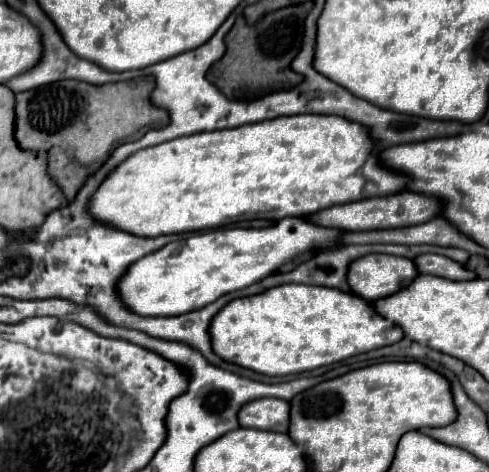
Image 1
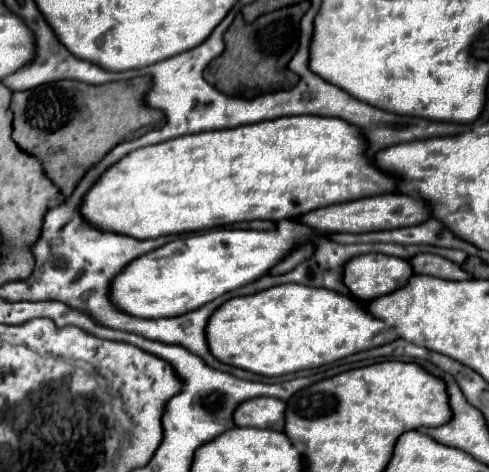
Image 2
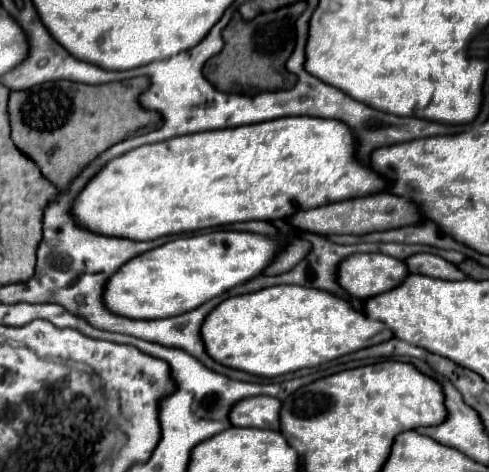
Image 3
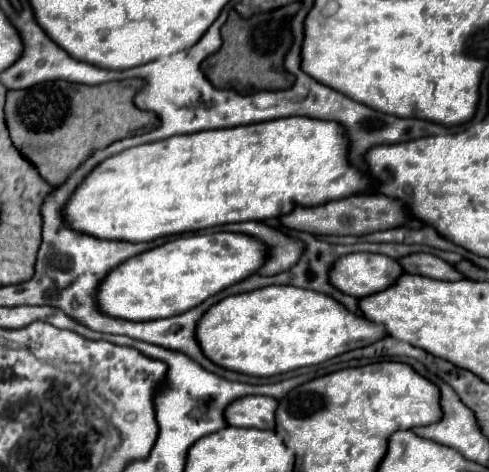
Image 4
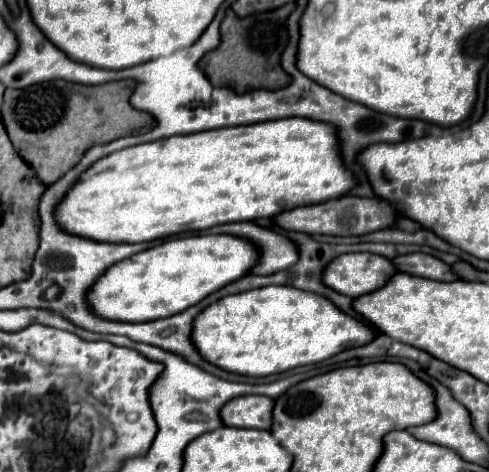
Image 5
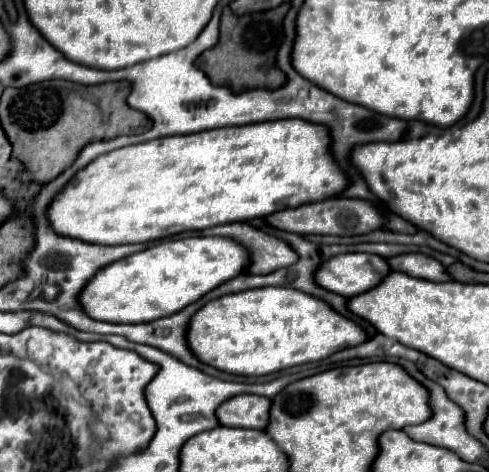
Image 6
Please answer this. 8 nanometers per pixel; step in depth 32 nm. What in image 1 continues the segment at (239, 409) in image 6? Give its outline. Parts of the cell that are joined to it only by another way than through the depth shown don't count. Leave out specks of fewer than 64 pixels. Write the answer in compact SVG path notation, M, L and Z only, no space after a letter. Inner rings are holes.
M258 398L258 400L244 404L244 408L240 408L238 424L244 428L286 432L288 430L288 412L290 412L290 406L286 400Z

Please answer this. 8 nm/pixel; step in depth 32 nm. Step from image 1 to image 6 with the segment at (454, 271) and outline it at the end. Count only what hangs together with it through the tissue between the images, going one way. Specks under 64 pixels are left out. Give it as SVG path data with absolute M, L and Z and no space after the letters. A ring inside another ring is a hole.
M424 254L392 256L392 258L388 258L388 264L390 264L392 270L404 272L404 274L414 276L414 278L424 278L424 280L430 280L430 282L442 282L442 280L448 282L450 280L444 266L438 260L424 256Z

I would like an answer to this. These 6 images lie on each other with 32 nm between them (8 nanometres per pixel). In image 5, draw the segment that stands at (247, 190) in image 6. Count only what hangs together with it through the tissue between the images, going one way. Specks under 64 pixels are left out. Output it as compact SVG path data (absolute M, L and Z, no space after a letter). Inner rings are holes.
M282 118L282 120L272 120L272 122L260 122L260 124L248 124L248 126L232 126L232 128L218 128L218 130L206 130L206 132L196 132L196 134L186 134L186 136L172 136L156 142L146 142L138 146L128 146L120 152L114 152L112 156L104 156L88 168L86 172L80 174L80 180L68 190L68 196L56 206L56 224L64 228L64 232L86 238L86 240L100 240L100 242L152 242L156 238L168 238L176 236L182 232L198 232L206 230L218 224L228 224L228 222L246 222L246 220L256 220L256 218L272 218L274 214L280 214L284 210L292 210L298 206L308 206L308 204L320 204L332 198L340 198L348 194L356 186L356 178L352 172L348 172L340 160L338 152L338 142L336 142L336 132L334 126L324 124L324 122L312 122L312 120L302 120L302 118Z

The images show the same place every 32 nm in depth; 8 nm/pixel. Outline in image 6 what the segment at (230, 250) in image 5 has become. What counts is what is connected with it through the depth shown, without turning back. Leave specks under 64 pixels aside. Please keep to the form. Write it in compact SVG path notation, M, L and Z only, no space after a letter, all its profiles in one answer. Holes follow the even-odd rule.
M218 236L164 240L100 268L100 272L88 280L84 292L80 292L80 304L84 304L84 312L88 312L92 320L108 320L112 324L152 322L196 302L212 288L242 274L246 266L248 252L234 240Z

